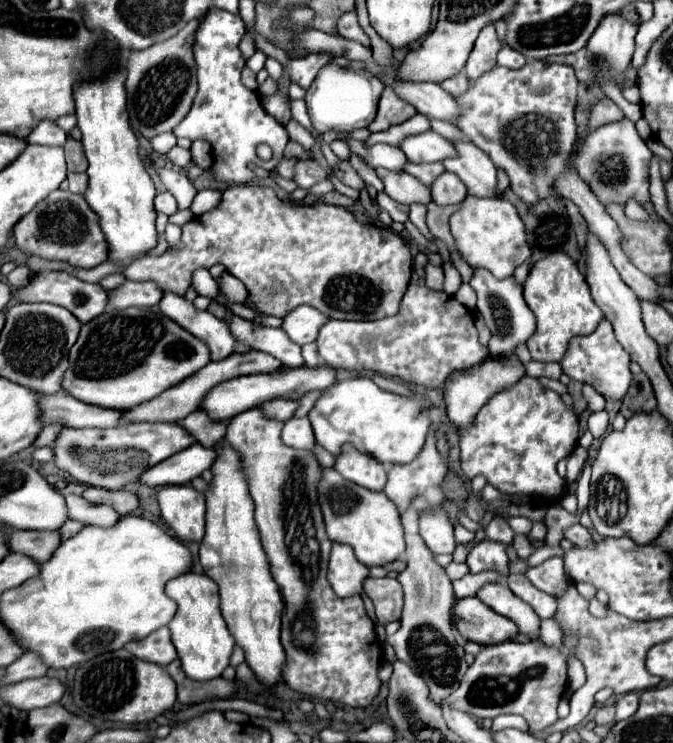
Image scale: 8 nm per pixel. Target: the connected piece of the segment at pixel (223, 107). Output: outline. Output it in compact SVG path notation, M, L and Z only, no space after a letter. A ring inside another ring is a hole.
M210 8L210 12L202 18L194 42L194 58L198 66L198 94L194 98L190 112L172 130L176 138L206 140L212 146L212 154L214 154L214 164L210 166L212 178L218 182L242 184L242 186L254 180L252 166L272 170L282 160L282 152L290 140L286 128L262 108L260 94L248 90L240 82L244 58L238 50L238 44L244 34L246 34L246 26L242 18L226 10ZM258 144L270 146L272 160L264 162L258 158L256 154Z

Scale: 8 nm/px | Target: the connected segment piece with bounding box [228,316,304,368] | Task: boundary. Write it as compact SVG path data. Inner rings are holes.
M232 316L228 320L228 326L230 326L232 336L238 342L246 344L250 350L268 352L288 368L304 366L300 346L294 344L280 328L264 328L264 326L260 328L260 326L254 326L252 322L248 322L240 316Z

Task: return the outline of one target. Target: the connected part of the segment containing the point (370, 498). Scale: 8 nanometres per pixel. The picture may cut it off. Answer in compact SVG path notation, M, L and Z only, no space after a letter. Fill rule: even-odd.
M322 468L318 480L318 502L322 508L326 534L332 542L348 544L356 558L366 566L386 566L404 552L404 530L400 524L400 514L386 500L384 492L372 492L350 480L344 480L334 468Z

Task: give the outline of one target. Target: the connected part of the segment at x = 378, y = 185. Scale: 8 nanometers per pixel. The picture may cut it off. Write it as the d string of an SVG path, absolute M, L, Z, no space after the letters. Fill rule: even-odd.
M352 154L348 162L350 162L350 166L358 172L358 176L364 180L366 186L374 186L378 192L384 190L384 184L382 184L382 180L376 176L376 172L374 172L372 168L368 168L368 166L366 166L366 164L356 156L356 154Z

